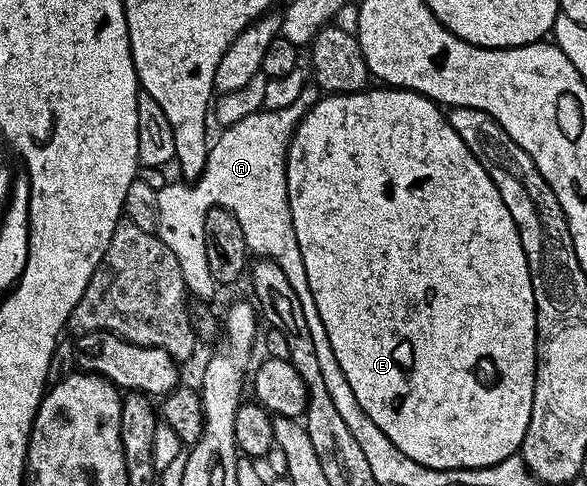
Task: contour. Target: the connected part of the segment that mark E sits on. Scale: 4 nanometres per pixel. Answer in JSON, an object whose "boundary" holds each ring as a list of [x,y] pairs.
{"boundary":[[[368,88],[360,94],[332,94],[312,106],[311,111],[303,118],[295,130],[295,137],[291,139],[291,146],[287,149],[287,195],[289,208],[293,216],[293,228],[297,232],[297,244],[301,244],[301,256],[305,260],[305,276],[309,276],[309,292],[313,292],[313,300],[317,300],[317,312],[321,312],[321,324],[325,324],[325,332],[329,332],[329,344],[333,344],[333,352],[341,369],[345,371],[345,380],[349,380],[353,393],[365,413],[409,460],[417,460],[417,464],[425,464],[425,468],[434,470],[481,470],[501,464],[510,457],[518,455],[523,448],[523,441],[529,432],[529,424],[533,416],[533,400],[535,399],[535,373],[537,372],[537,304],[533,292],[533,276],[529,268],[529,260],[525,256],[525,244],[521,244],[521,232],[509,216],[509,208],[505,208],[505,200],[501,200],[501,192],[497,192],[497,184],[489,180],[489,172],[481,168],[477,156],[469,152],[465,140],[453,132],[448,115],[441,109],[439,103],[432,102],[424,94],[414,94],[412,90],[396,90],[394,88]]]}

